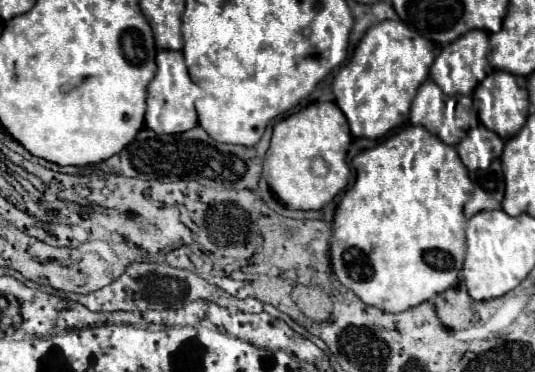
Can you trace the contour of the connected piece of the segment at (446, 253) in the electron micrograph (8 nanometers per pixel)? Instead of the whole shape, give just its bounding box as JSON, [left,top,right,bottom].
[330,126,474,312]

